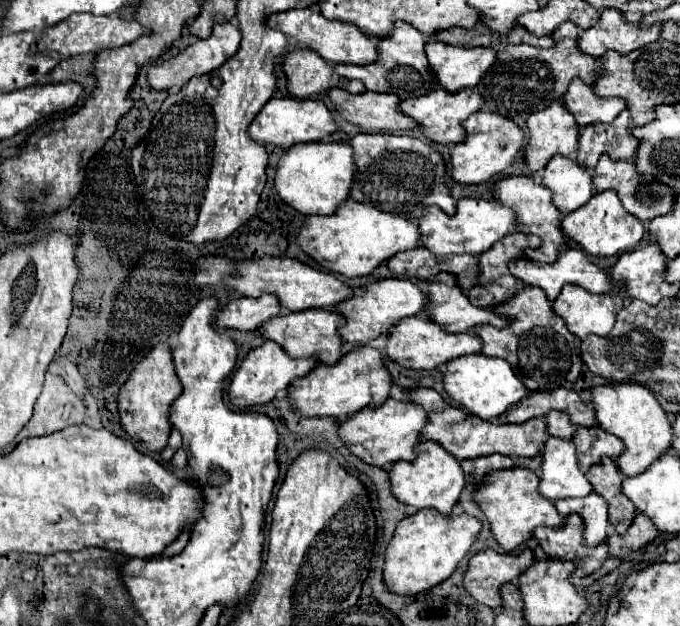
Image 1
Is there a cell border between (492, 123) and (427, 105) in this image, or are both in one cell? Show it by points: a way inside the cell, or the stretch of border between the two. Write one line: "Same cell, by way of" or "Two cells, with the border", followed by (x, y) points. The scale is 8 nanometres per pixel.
Two cells, with the border (452, 146), (465, 142), (465, 139), (468, 135), (468, 131), (465, 129), (464, 122), (471, 115), (478, 114), (480, 110), (485, 109)

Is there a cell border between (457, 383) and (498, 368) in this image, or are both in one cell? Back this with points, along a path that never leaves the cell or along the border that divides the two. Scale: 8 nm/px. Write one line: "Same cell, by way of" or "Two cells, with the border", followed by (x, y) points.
Same cell, by way of (475, 376), (486, 370)

